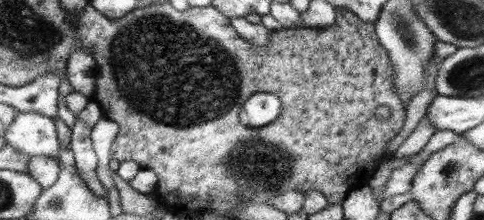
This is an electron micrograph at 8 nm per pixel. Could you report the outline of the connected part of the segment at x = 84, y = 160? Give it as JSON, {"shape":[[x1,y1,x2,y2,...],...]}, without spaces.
{"shape":[[75,120,70,131,70,150,73,152,74,166,78,176,95,196,106,197,106,191,95,175,97,158,90,138,91,126,83,120]]}

